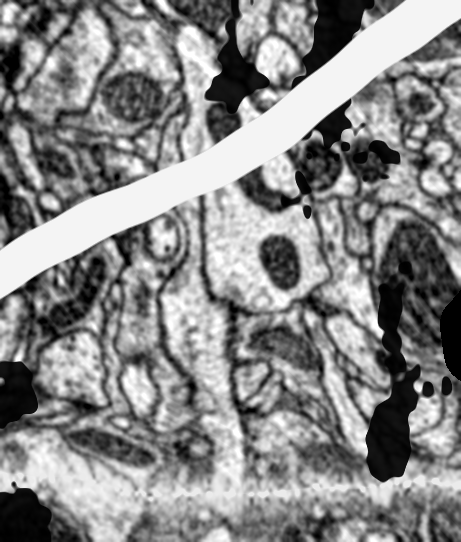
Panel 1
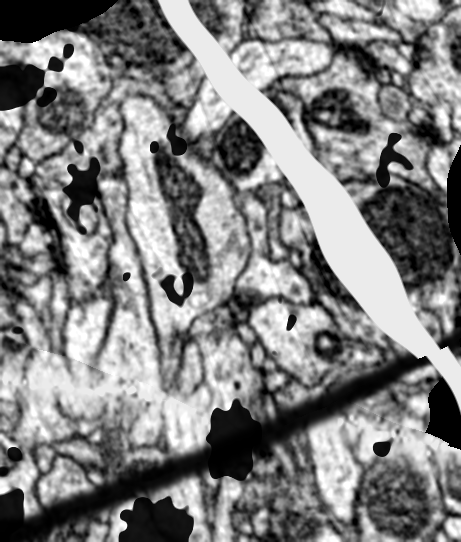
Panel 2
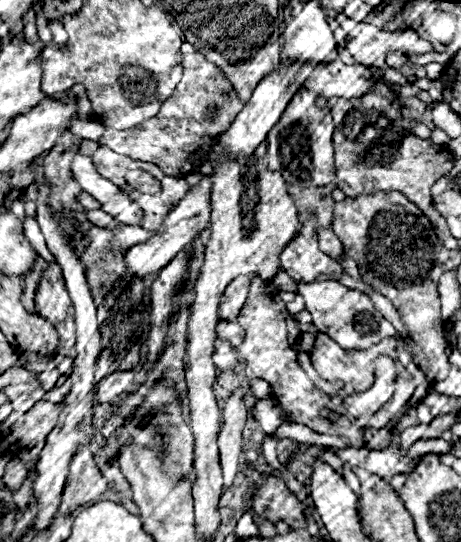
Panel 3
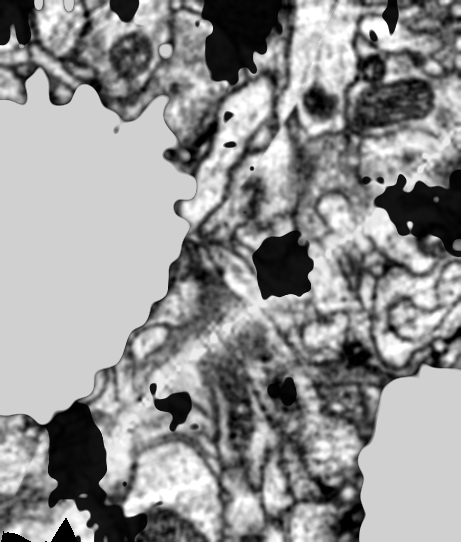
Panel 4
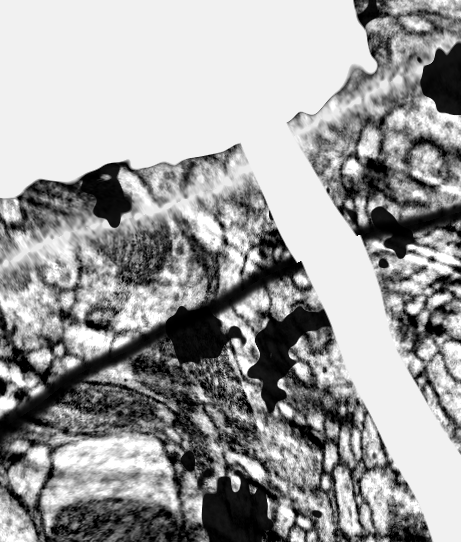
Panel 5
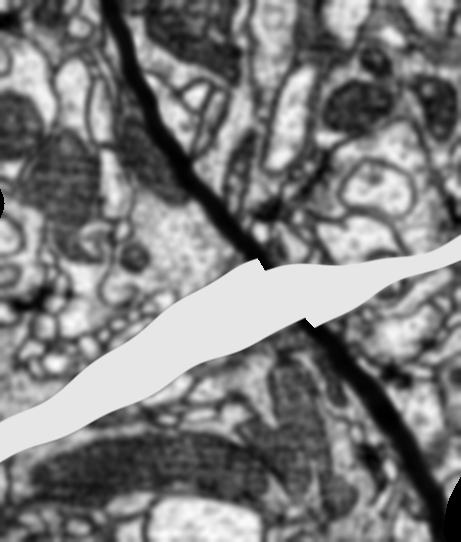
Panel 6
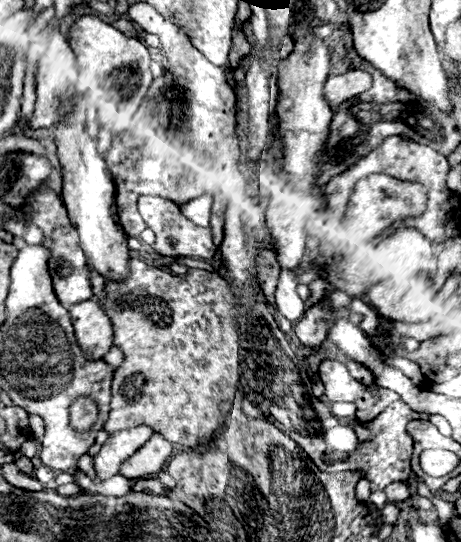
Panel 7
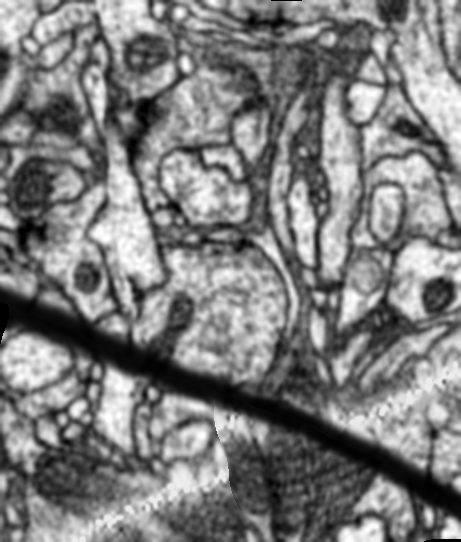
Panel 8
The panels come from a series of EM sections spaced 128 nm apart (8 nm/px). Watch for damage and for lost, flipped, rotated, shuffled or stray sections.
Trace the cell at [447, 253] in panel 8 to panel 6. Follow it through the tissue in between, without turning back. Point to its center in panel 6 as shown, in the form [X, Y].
[349, 242]

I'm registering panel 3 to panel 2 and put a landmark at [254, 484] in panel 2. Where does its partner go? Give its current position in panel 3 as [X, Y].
[251, 464]

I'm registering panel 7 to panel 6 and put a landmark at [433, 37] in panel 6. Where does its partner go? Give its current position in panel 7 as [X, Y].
[406, 63]

